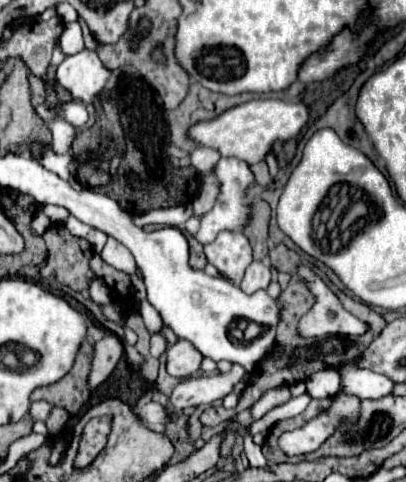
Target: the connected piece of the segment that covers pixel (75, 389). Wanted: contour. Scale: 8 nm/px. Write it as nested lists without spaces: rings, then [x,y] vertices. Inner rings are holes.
[[[84,341],[76,353],[76,361],[74,361],[72,369],[54,385],[38,387],[30,395],[30,401],[44,399],[50,405],[64,407],[66,411],[76,415],[80,411],[80,407],[86,405],[90,399],[90,391],[88,391],[88,383],[86,383],[88,371],[90,371],[90,361],[92,361],[92,345],[88,341]]]

